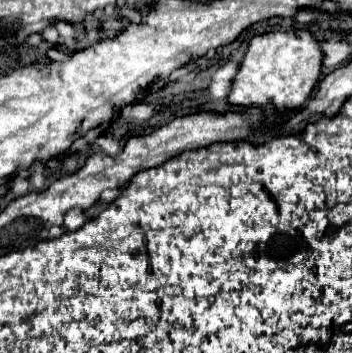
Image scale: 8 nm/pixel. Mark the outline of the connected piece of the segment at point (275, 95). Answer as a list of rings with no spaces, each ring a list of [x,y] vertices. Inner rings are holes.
[[[309,29],[255,35],[245,53],[241,69],[233,81],[229,103],[247,107],[253,105],[265,107],[273,103],[279,109],[301,107],[313,93],[317,79],[321,77],[321,69],[323,69],[321,41]]]

